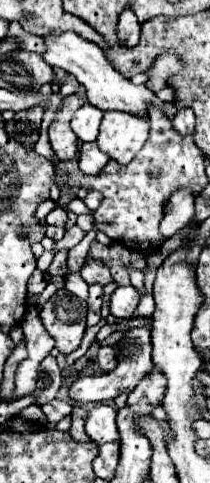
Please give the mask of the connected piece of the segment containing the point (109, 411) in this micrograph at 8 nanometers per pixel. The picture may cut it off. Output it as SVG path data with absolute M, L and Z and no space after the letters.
M98 404L98 408L90 408L86 416L86 434L96 444L118 440L116 410L108 404Z

